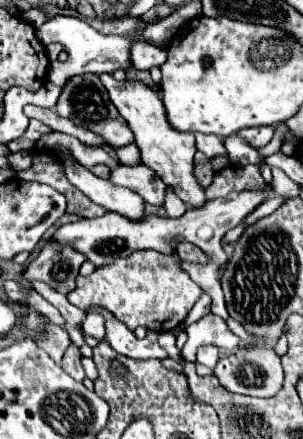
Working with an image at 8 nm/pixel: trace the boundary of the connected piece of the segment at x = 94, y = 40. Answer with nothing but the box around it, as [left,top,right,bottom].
[35,16,145,84]

